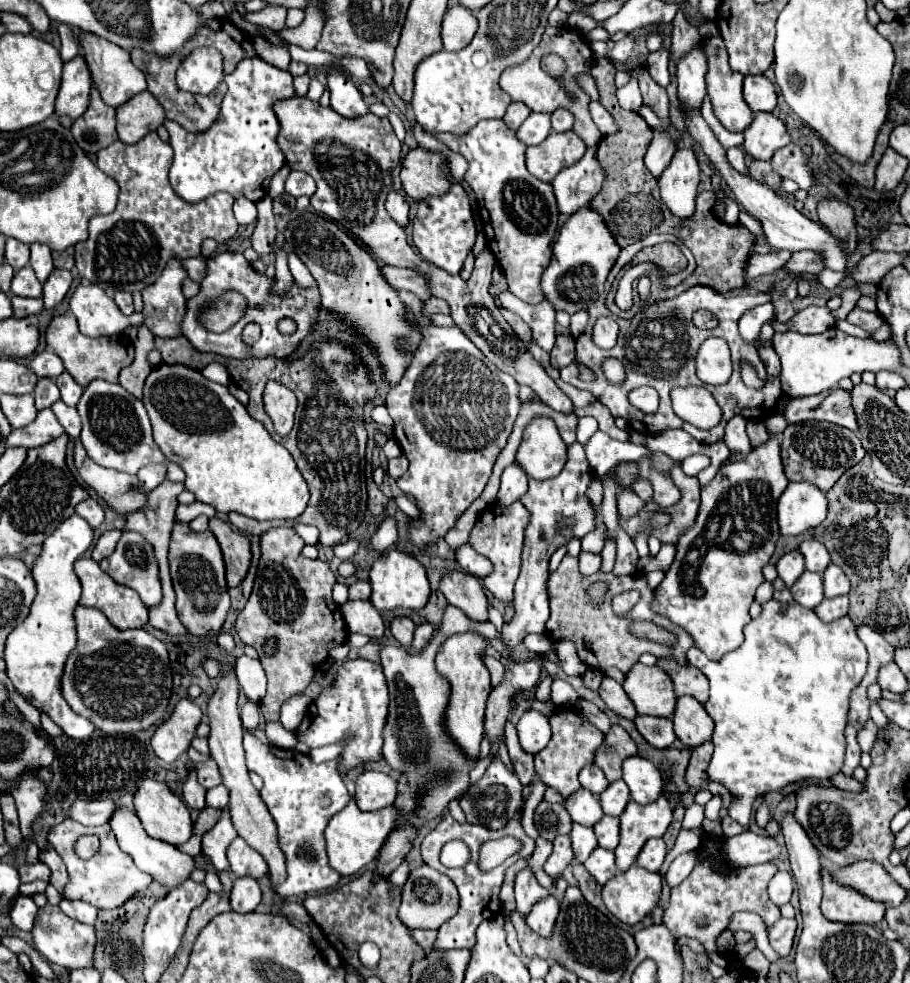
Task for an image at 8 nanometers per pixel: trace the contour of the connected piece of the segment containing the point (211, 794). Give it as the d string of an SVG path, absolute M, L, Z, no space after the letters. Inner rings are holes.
M220 784L206 792L206 805L215 809L224 809L229 803L228 790Z

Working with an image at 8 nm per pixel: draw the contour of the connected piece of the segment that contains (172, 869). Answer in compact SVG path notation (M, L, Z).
M117 806L117 810L115 810L115 814L113 814L113 818L111 818L109 824L111 824L111 828L113 828L115 836L117 836L117 842L119 842L121 850L127 852L127 854L133 858L135 866L137 866L139 870L147 872L147 874L153 878L155 884L173 890L173 888L181 886L181 884L189 878L189 874L195 870L195 864L197 864L195 856L189 856L189 854L177 850L175 846L163 842L163 840L151 838L151 836L143 830L139 818L137 818L133 812L129 812L127 808Z

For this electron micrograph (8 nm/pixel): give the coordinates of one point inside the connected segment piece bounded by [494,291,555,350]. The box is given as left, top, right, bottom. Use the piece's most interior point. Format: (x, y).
(540, 318)

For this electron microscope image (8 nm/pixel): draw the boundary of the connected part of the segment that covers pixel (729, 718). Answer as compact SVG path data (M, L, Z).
M771 600L763 604L761 616L747 624L741 648L725 654L721 660L709 660L701 650L691 648L687 660L695 664L711 684L711 696L705 702L705 710L715 722L711 736L715 752L707 774L709 780L723 784L731 796L737 798L737 804L729 808L729 816L735 822L749 826L753 800L771 790L781 790L787 784L803 780L827 782L829 776L841 770L849 694L867 670L867 650L857 638L855 624L849 616L825 624L805 606L787 606Z

